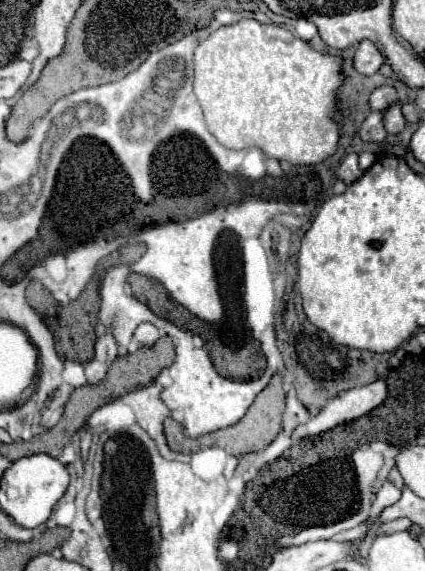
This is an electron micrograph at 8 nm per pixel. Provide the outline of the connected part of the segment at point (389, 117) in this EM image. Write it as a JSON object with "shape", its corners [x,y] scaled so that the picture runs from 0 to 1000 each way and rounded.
{"shape":[[[934,179],[934,182],[915,186],[911,196],[906,196],[901,214],[906,214],[906,228],[911,228],[915,235],[939,235],[939,231],[948,231],[948,224],[953,224],[953,207],[948,207],[948,200],[944,200],[944,186],[948,186],[948,179]]]}

